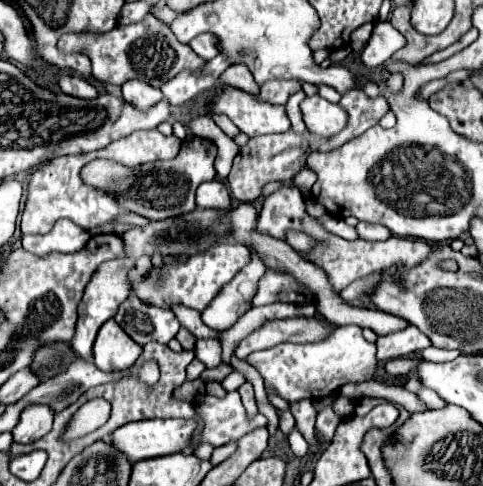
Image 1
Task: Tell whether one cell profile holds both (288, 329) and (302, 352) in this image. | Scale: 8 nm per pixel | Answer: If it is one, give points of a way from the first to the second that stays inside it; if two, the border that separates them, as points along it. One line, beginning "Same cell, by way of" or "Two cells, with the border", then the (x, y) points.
Two cells, with the border (245, 360), (250, 353), (275, 347), (278, 343), (307, 343), (322, 340), (331, 332), (331, 325)

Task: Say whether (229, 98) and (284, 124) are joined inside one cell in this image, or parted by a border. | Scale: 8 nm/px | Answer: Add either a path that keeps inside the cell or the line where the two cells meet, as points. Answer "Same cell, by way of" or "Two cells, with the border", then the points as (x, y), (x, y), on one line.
Same cell, by way of (270, 114)

